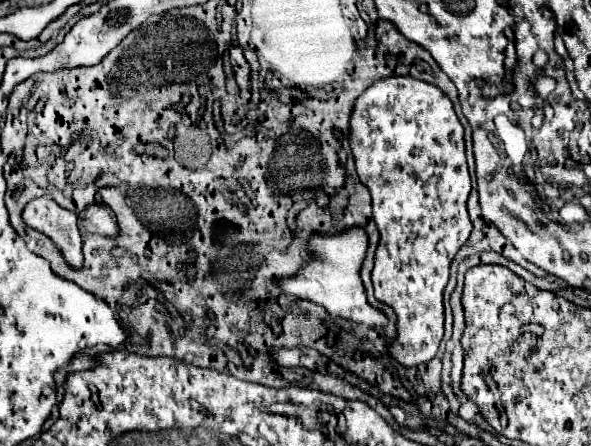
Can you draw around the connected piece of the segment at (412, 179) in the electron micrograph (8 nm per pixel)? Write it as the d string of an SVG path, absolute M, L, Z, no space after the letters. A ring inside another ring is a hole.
M412 76L384 78L374 82L356 100L356 110L350 118L350 146L360 182L372 194L374 220L380 232L372 270L374 296L396 312L398 336L388 344L388 354L402 366L418 366L432 360L438 352L444 334L442 292L448 284L450 262L472 232L466 208L470 176L464 154L464 128L450 98L434 84Z

